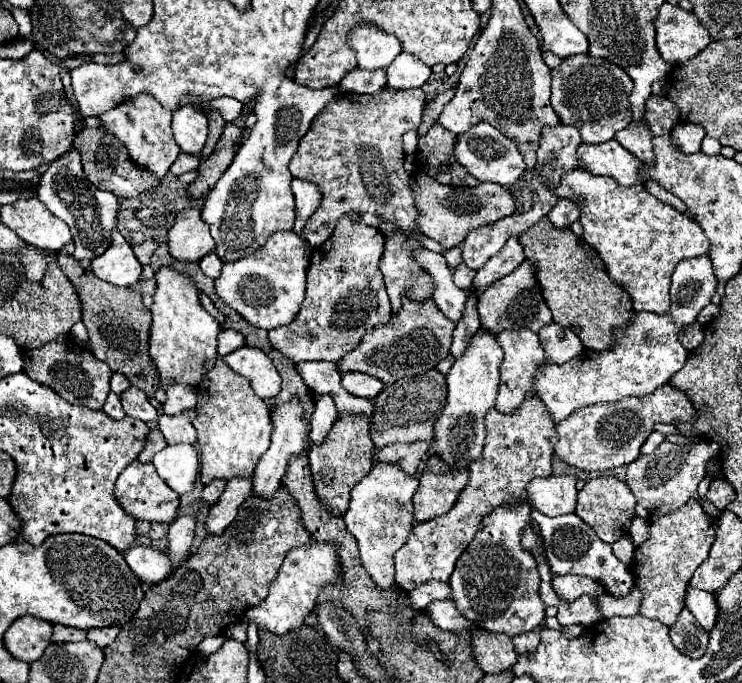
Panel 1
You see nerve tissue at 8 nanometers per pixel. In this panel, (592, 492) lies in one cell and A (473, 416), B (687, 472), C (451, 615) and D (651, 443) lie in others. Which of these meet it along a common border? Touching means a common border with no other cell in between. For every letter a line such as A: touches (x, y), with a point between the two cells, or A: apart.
A: apart
B: touches (633, 496)
C: apart
D: apart

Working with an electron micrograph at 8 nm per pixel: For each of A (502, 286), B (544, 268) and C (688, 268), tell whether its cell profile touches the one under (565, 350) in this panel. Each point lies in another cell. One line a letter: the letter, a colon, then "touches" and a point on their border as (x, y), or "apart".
A: touches (543, 326)
B: touches (563, 326)
C: touches (553, 363)

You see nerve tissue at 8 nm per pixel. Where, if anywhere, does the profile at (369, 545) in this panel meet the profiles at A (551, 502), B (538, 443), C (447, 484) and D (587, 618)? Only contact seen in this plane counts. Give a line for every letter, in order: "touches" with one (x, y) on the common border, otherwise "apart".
A: apart
B: touches (395, 553)
C: touches (412, 498)
D: apart

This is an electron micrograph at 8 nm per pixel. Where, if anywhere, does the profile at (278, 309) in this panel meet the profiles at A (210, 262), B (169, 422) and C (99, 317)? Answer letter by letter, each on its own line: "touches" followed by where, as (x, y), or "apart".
A: touches (219, 271)
B: apart
C: apart

